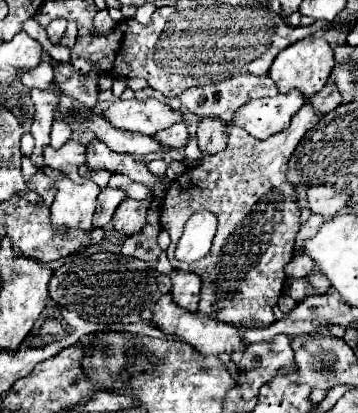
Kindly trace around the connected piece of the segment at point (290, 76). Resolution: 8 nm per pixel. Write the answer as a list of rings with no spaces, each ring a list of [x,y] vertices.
[[[307,36],[303,40],[297,40],[289,48],[281,50],[281,54],[277,54],[277,58],[271,64],[269,76],[273,78],[273,82],[277,84],[281,94],[287,94],[289,90],[295,88],[305,98],[311,98],[311,96],[315,96],[325,86],[333,66],[335,66],[335,62],[333,62],[331,46],[321,36]]]

